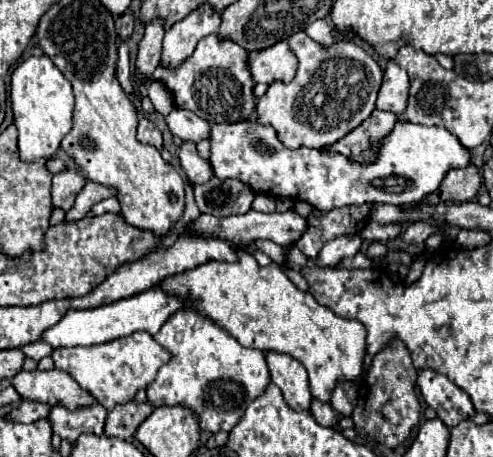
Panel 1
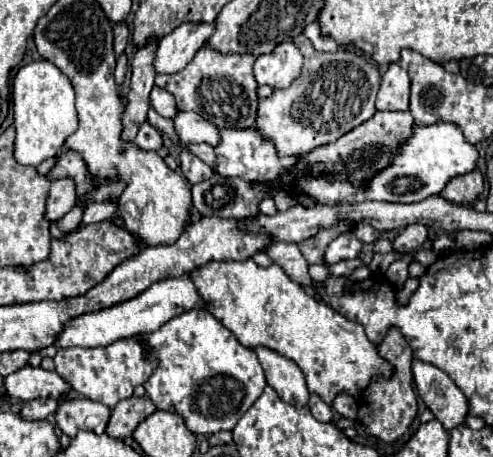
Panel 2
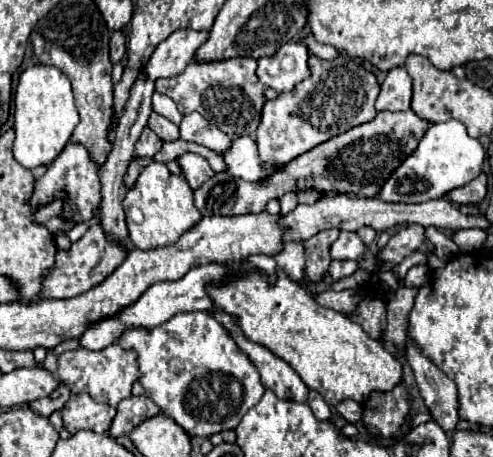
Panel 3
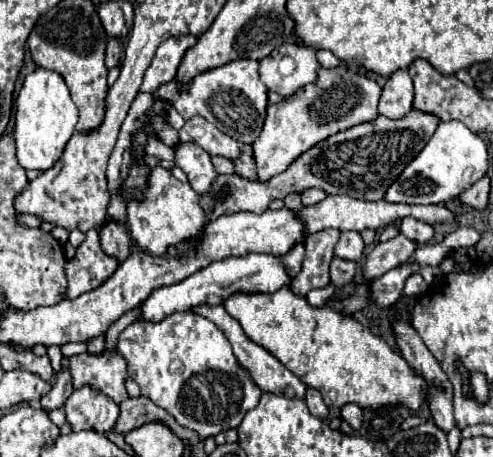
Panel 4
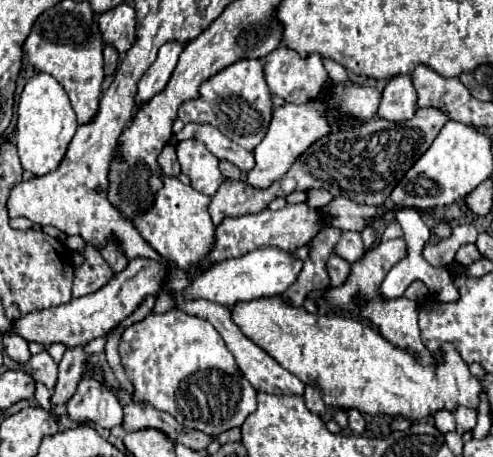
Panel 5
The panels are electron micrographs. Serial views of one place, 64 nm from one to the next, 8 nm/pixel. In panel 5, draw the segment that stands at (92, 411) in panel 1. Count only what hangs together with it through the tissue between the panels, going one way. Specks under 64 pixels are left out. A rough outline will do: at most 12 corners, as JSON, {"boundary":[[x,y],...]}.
{"boundary":[[82,378],[68,400],[74,422],[120,426],[124,408],[114,392]]}

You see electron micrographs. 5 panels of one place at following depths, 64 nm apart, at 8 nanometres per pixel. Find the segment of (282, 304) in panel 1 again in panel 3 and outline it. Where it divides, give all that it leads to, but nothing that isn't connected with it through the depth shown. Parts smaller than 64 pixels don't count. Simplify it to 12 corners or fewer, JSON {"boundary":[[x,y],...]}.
{"boundary":[[282,270],[208,288],[326,404],[392,392],[404,366]]}

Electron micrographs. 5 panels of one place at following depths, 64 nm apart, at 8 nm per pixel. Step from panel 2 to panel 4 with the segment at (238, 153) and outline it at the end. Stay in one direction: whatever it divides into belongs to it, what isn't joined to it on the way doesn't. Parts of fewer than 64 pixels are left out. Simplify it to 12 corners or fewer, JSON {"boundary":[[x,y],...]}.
{"boundary":[[242,146],[242,156],[234,160],[236,172],[246,178],[256,178],[252,146]]}

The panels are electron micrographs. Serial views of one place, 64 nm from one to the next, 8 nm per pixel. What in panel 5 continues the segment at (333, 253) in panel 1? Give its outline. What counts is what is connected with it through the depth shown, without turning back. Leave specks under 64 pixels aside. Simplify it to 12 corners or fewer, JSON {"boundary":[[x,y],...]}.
{"boundary":[[342,232],[334,252],[346,262],[364,256],[360,232]]}

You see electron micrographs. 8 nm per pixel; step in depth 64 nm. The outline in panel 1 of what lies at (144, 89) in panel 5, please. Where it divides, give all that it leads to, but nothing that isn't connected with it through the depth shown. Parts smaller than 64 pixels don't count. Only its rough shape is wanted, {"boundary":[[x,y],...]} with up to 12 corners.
{"boundary":[[198,8],[164,36],[160,64],[178,68],[218,32],[220,12]]}

